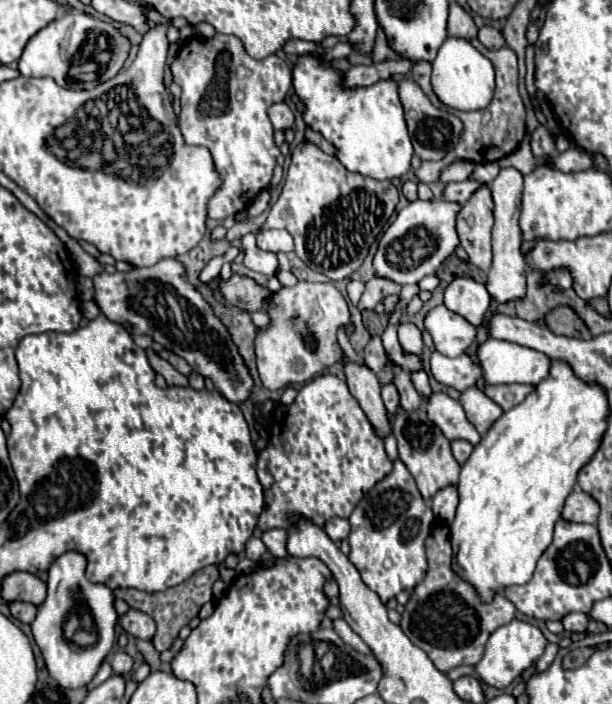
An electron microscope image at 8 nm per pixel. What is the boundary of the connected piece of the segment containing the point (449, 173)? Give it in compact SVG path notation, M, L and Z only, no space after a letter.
M456 161L446 171L442 171L442 183L452 183L452 181L466 181L474 173L474 163L470 161Z

